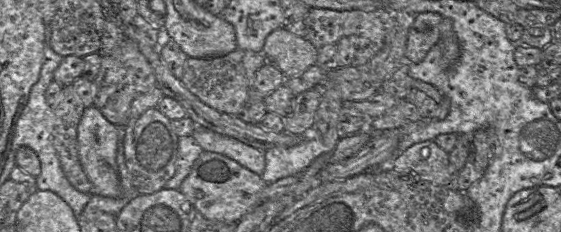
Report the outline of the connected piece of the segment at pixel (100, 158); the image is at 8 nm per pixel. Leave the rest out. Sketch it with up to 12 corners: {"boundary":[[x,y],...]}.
{"boundary":[[96,107],[78,126],[78,155],[93,194],[121,194],[119,129]]}

